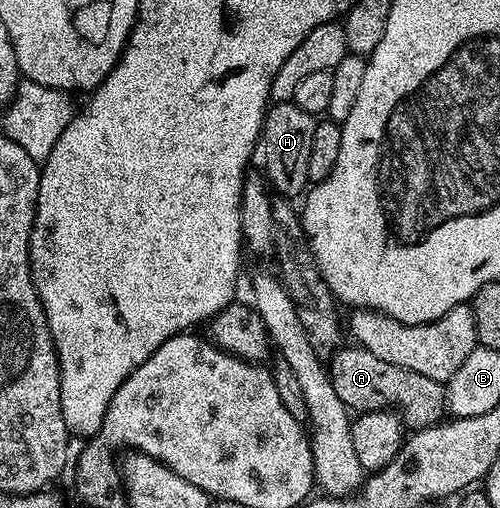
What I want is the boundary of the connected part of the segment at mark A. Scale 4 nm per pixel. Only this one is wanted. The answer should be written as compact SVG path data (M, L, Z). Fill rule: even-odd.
M345 345L334 351L327 363L331 385L335 393L339 393L339 401L343 401L350 412L392 409L400 414L409 429L433 427L442 422L441 411L446 410L442 384L436 383L431 377L423 377L423 373L411 373L411 369L391 365L391 361L379 361L375 353L363 346L352 346Z

